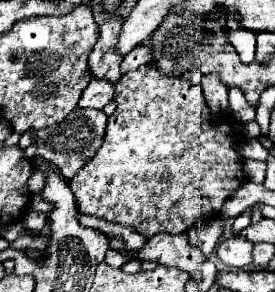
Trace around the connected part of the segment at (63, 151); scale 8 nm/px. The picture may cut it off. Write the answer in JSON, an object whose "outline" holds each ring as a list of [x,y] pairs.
{"outline":[[[73,109],[73,113],[69,113],[69,117],[65,117],[65,121],[61,121],[59,125],[53,125],[49,129],[41,129],[37,131],[37,143],[29,145],[23,151],[25,157],[43,157],[45,161],[55,163],[65,179],[71,179],[77,169],[81,169],[99,149],[99,145],[103,143],[103,135],[105,135],[105,123],[107,123],[107,115],[99,109]]]}

